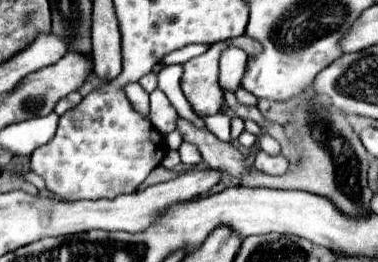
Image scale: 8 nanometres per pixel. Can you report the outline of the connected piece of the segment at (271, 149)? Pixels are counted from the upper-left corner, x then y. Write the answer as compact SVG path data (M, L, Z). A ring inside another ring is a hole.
M263 133L263 135L259 135L259 137L257 137L257 141L261 143L261 149L263 149L265 153L269 153L269 155L279 155L279 153L281 153L279 143L277 143L271 135Z

